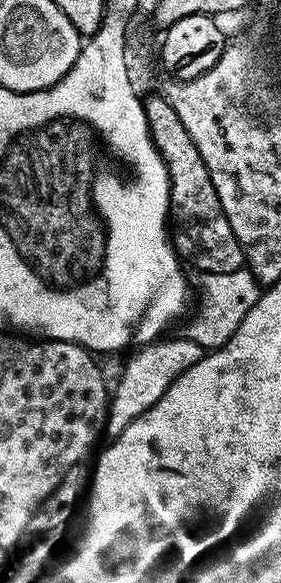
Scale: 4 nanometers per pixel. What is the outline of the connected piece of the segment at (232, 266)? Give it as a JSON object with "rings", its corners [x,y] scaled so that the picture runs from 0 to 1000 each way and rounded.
{"rings":[[[555,161],[509,173],[512,194],[527,199],[527,216],[548,250],[598,286],[598,307],[612,312],[612,348],[605,352],[605,413],[626,437],[669,446],[712,446],[715,468],[808,470],[872,458],[868,431],[804,381],[804,367],[783,362],[776,333],[747,298],[690,250],[690,237],[662,230],[662,216],[619,196],[619,182],[584,172],[580,163]]]}

